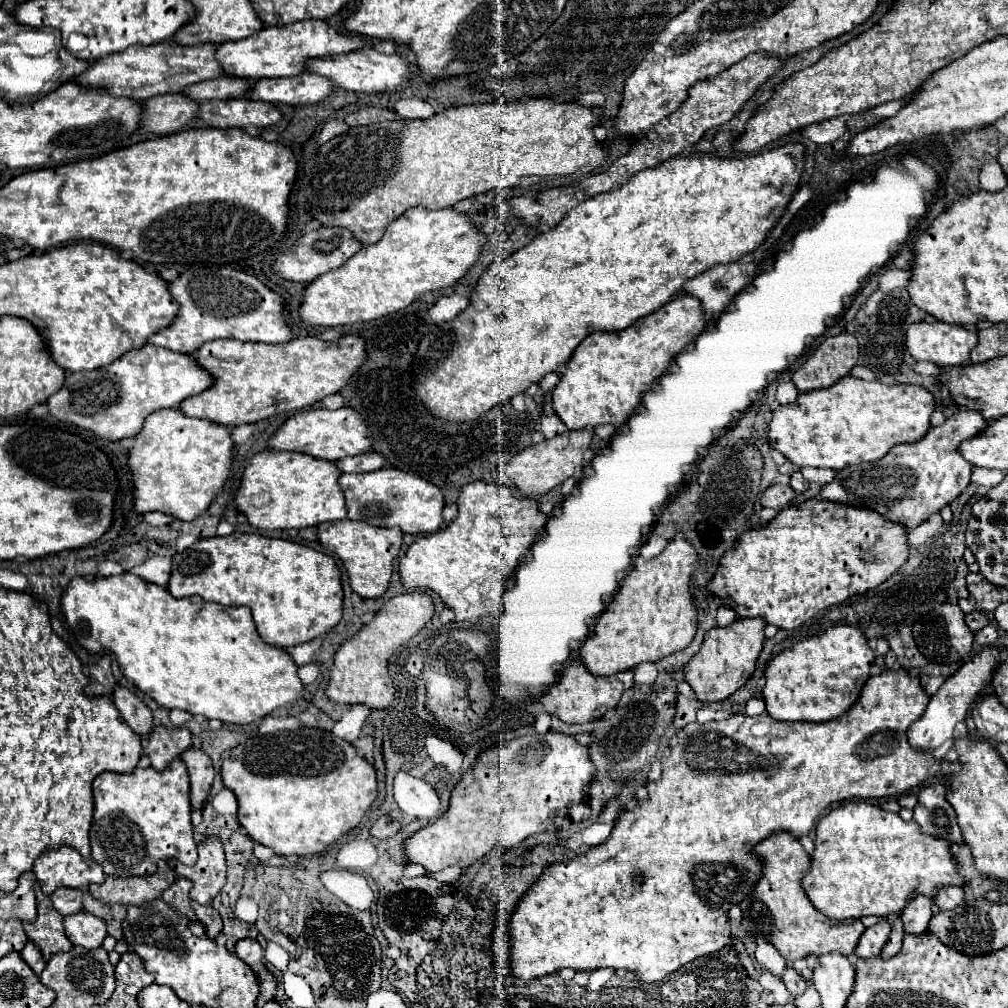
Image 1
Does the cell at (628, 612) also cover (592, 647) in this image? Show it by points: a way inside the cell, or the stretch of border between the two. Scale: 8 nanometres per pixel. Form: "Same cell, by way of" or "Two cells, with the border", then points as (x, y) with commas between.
Same cell, by way of (609, 629)

